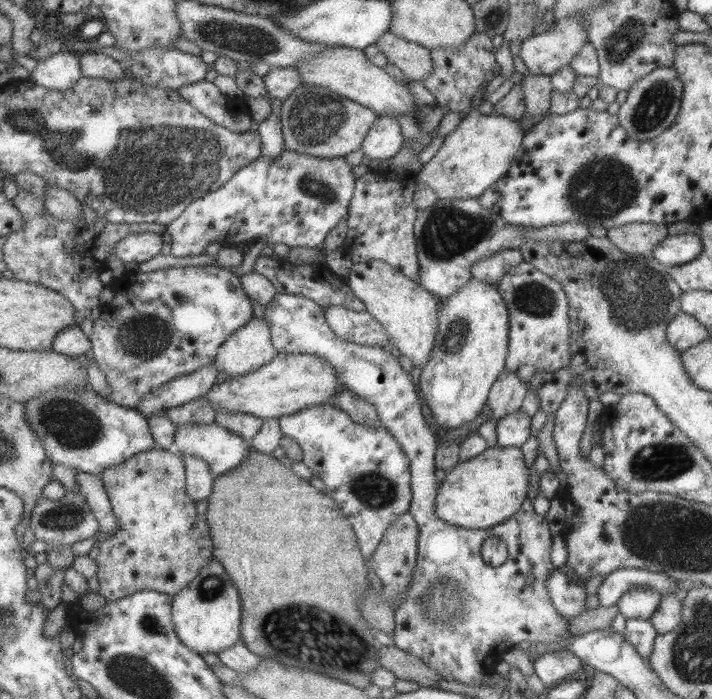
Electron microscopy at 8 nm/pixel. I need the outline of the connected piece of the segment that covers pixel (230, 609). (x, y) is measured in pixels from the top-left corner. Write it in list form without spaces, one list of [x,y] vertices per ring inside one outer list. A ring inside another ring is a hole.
[[[215,560],[209,562],[209,566],[203,566],[197,576],[194,576],[189,584],[172,595],[171,618],[177,638],[181,644],[188,646],[193,652],[202,654],[210,652],[216,654],[218,650],[229,648],[234,642],[240,640],[240,600],[237,589],[232,580],[228,578],[222,565]]]

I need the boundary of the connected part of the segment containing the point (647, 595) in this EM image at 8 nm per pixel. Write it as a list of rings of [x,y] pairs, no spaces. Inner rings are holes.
[[[631,585],[615,601],[618,614],[625,618],[648,620],[659,602],[660,592],[645,585]]]

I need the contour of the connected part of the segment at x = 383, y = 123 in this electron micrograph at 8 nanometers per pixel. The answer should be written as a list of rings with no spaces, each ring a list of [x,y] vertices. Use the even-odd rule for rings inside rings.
[[[383,114],[371,123],[358,149],[374,164],[391,158],[399,150],[402,142],[398,122],[393,117]]]

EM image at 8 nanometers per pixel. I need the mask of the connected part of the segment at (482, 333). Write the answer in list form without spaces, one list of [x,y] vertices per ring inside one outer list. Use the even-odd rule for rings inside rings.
[[[470,278],[463,287],[449,298],[442,300],[443,308],[439,312],[438,329],[435,333],[433,348],[429,358],[420,370],[418,394],[423,404],[431,411],[435,426],[456,429],[465,422],[477,418],[485,406],[489,389],[500,372],[505,369],[508,345],[508,312],[496,289],[496,284]]]

